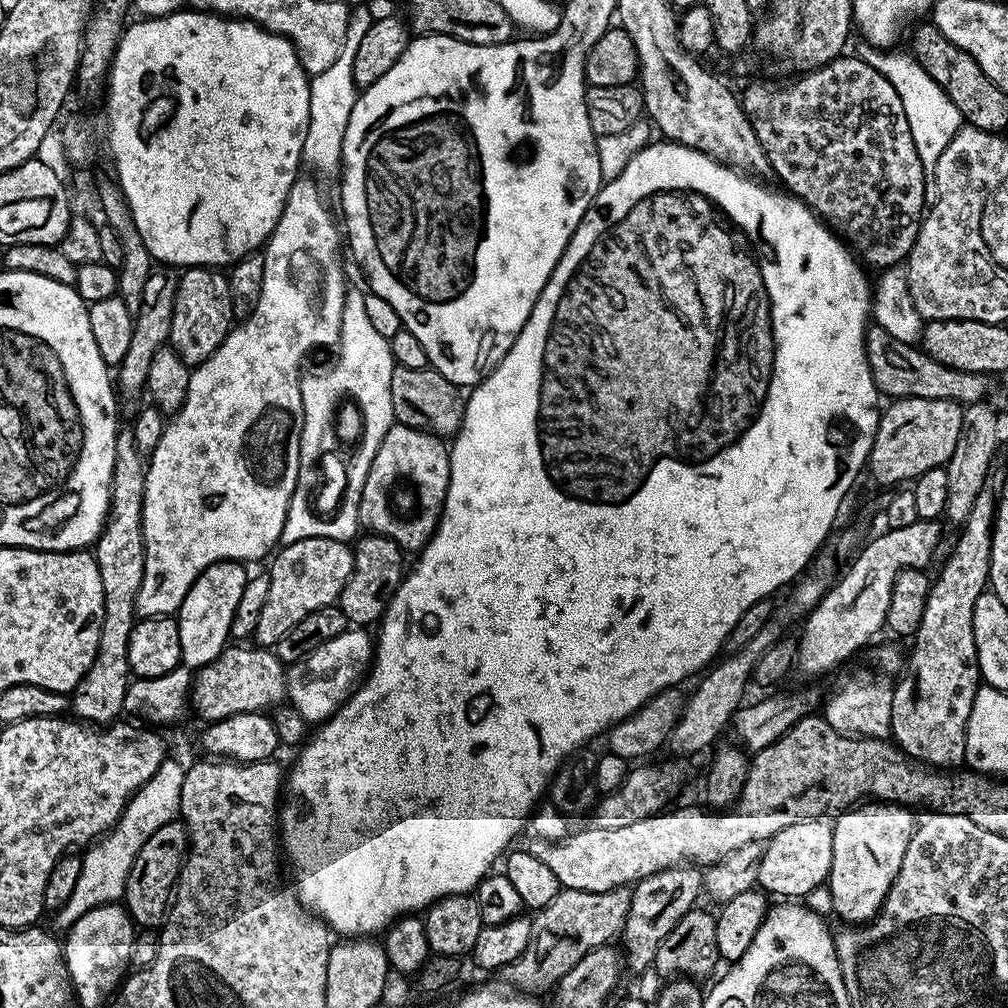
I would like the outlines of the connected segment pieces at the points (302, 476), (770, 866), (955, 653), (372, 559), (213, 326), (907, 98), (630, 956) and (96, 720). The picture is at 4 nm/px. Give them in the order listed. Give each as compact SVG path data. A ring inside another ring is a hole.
M349 287L344 293L344 309L342 310L342 330L340 331L340 343L338 345L338 361L341 364L341 378L345 383L344 391L356 404L359 405L361 415L368 412L368 433L361 434L356 453L360 455L360 478L347 478L346 488L340 506L343 511L332 523L321 523L309 515L308 506L317 487L318 476L312 476L312 471L317 468L299 468L298 482L295 484L294 494L290 498L290 506L286 514L286 526L282 526L280 544L293 544L302 542L302 538L334 538L345 542L357 539L361 531L360 504L362 486L365 485L366 474L373 464L374 454L381 445L382 438L394 423L392 415L392 403L390 402L390 378L394 361L392 359L392 345L378 329L370 322L366 315L365 293Z
M827 819L794 822L766 841L756 883L772 898L806 898L827 881L833 858L834 834Z
M985 486L974 498L970 514L959 525L960 534L952 546L952 553L944 560L940 574L931 581L928 597L922 610L922 622L916 635L911 637L912 657L903 665L904 677L895 681L892 689L891 739L913 760L921 761L933 768L956 770L965 763L966 730L970 718L970 706L974 706L976 691L982 686L978 650L974 642L974 602L989 587L988 571L992 553L992 527L996 521L998 496L991 487Z
M364 534L355 541L352 554L352 573L338 601L342 614L346 614L349 625L369 626L383 620L388 601L398 590L406 575L405 553L390 538L375 534Z
M184 268L174 298L174 318L170 318L168 344L190 366L206 362L221 342L228 337L234 324L232 299L227 275L215 268Z
M867 42L861 45L858 49L860 59L874 66L874 70L881 72L890 82L890 86L898 90L898 98L902 98L902 106L906 110L906 122L910 122L910 134L914 138L914 150L918 150L918 158L922 158L925 166L935 166L942 150L950 146L954 134L958 134L962 126L958 106L950 102L946 90L942 90L942 86L938 86L938 82L934 82L934 78L926 74L926 70L917 62L915 56L907 51L904 53L873 48Z
M696 866L667 868L650 874L650 878L640 880L632 888L630 910L626 914L622 933L622 956L626 968L632 972L644 972L653 967L658 954L658 946L688 911L697 907L704 886L704 872Z
M121 427L114 446L114 474L110 478L110 502L104 529L94 545L98 574L102 574L104 617L94 662L71 693L70 708L81 721L92 726L107 726L124 712L124 699L130 683L128 651L130 634L136 625L136 599L144 573L144 531L142 506L146 494L146 460L134 442L131 427Z

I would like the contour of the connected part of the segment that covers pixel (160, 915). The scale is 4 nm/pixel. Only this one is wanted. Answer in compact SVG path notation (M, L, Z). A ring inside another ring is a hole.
M174 819L161 829L155 830L145 845L138 850L133 865L130 866L122 897L123 907L127 908L133 925L144 930L156 930L165 923L187 851L188 830L179 819Z

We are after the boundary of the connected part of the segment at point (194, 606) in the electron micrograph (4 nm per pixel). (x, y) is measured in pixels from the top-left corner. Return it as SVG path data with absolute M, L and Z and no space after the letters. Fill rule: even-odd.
M218 560L206 570L190 586L186 598L182 602L176 625L180 631L183 667L197 670L213 663L230 640L230 622L234 618L234 610L242 599L242 590L246 590L246 582L250 575L243 563L234 560Z

